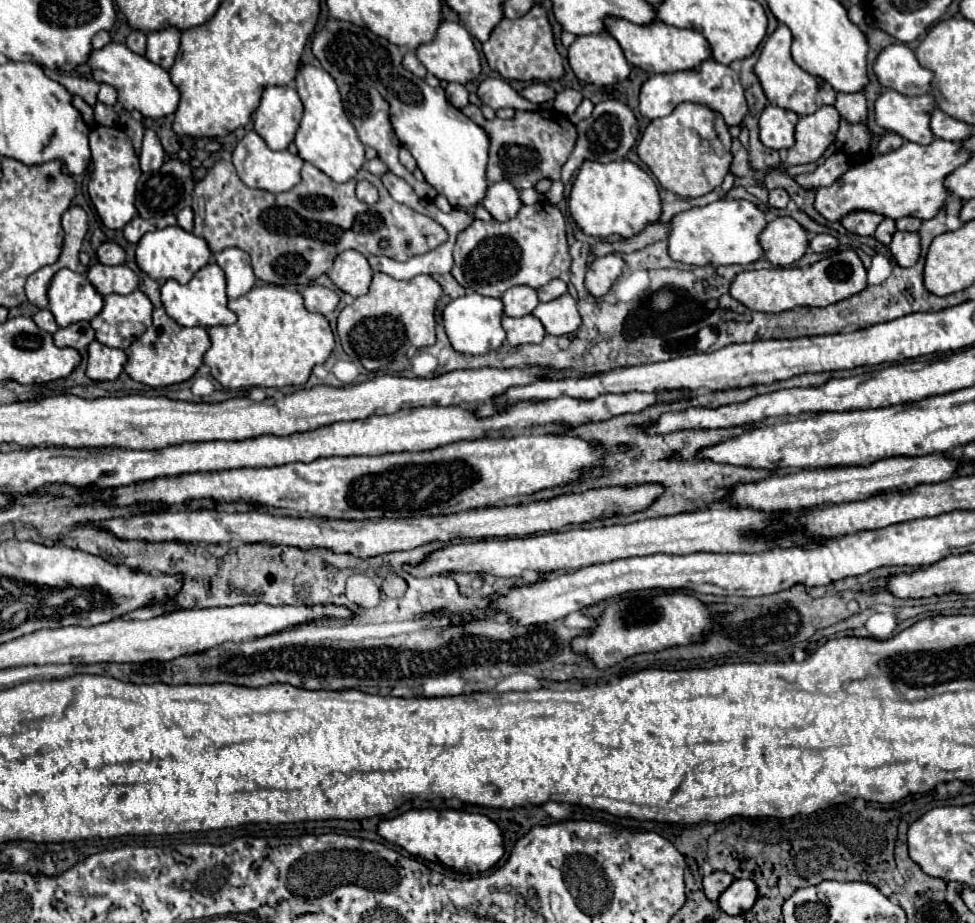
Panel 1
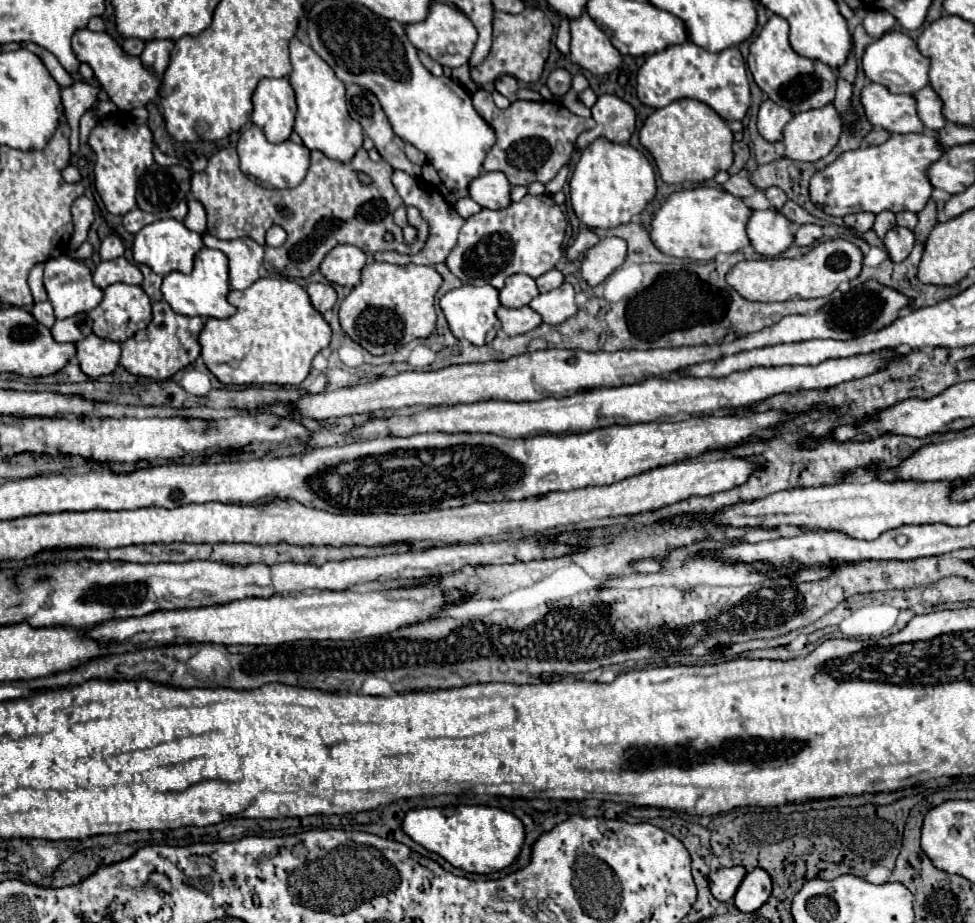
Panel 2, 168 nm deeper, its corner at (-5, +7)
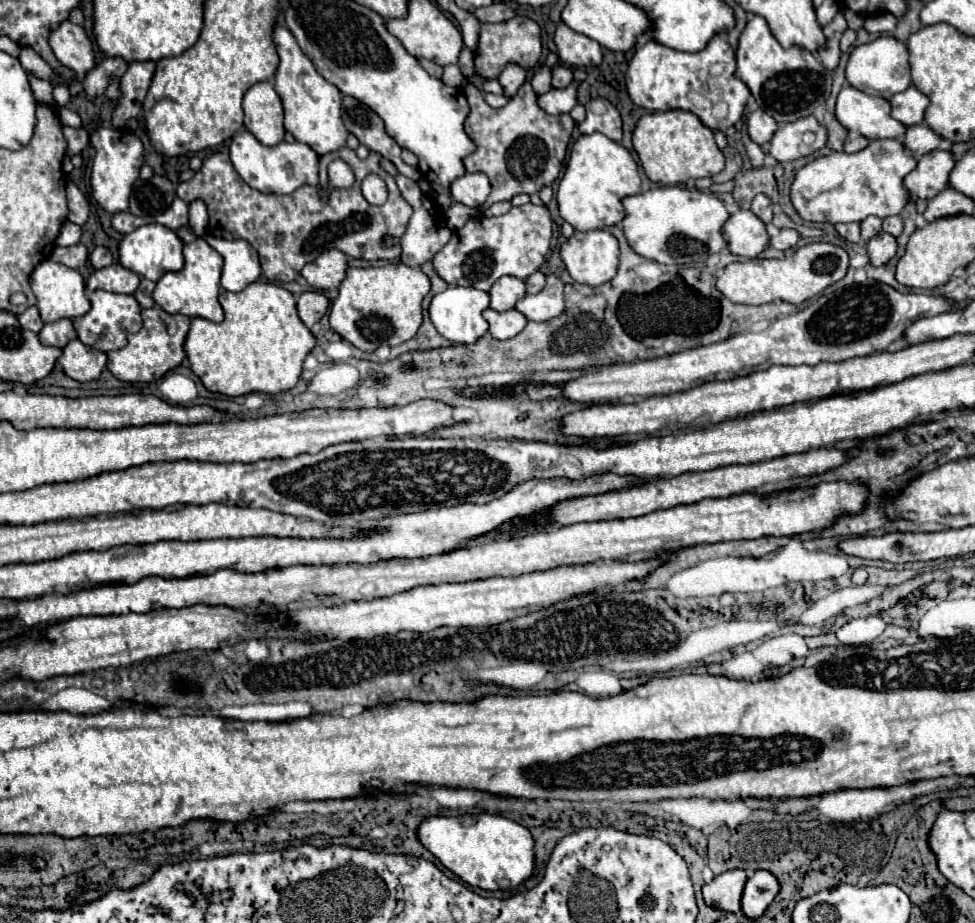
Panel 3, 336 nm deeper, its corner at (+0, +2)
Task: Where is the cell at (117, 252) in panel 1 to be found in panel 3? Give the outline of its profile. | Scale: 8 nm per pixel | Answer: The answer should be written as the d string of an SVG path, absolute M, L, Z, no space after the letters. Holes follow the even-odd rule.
M99 245L99 247L95 247L93 253L89 255L89 261L91 261L93 269L103 269L103 267L109 267L109 265L113 263L113 257L111 257L111 253L109 253L107 247Z

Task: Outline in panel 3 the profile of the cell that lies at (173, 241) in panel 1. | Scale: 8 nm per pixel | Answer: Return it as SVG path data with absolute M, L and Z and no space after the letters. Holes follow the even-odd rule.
M141 225L135 231L127 233L119 243L119 263L125 269L131 269L133 273L139 273L141 277L149 281L159 281L159 277L167 271L179 271L183 269L183 241L179 241L177 233L167 229L165 225Z

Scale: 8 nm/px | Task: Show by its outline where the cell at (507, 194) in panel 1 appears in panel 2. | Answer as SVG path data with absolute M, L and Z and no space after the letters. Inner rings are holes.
M484 172L470 184L470 198L488 210L504 210L512 204L510 182L502 172Z

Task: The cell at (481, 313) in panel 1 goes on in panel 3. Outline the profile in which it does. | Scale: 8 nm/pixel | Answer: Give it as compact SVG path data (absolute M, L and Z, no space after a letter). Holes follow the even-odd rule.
M447 287L445 291L433 295L431 303L429 303L429 317L431 323L435 325L435 329L449 341L453 343L461 343L461 345L469 345L475 343L485 331L487 331L487 321L483 319L483 309L489 307L489 293L479 291L479 289L471 289L471 287Z

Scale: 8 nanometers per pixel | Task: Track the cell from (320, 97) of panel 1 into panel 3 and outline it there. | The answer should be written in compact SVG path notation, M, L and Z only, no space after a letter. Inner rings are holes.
M275 25L273 41L279 53L279 67L273 77L273 87L283 103L285 111L285 129L305 145L311 145L319 155L341 149L347 141L347 129L341 121L341 101L343 95L335 85L331 85L323 75L317 73L311 59L299 49L295 37L287 27Z

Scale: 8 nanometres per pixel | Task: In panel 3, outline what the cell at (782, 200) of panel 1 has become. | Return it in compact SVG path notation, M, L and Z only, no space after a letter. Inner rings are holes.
M757 195L757 197L751 201L751 211L753 211L765 225L771 223L773 205L771 205L771 199L769 199L767 195Z

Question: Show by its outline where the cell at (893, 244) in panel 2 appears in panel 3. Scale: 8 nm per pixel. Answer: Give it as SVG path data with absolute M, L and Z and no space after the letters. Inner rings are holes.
M877 233L867 241L867 253L869 253L869 263L873 267L885 265L897 251L897 241L889 233Z

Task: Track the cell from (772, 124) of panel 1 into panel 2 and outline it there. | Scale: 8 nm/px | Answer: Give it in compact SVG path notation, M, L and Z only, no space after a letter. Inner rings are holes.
M764 100L760 104L760 112L758 112L758 132L764 136L764 140L768 142L778 142L782 140L782 130L784 126L792 120L792 112L784 106L778 106L772 100Z

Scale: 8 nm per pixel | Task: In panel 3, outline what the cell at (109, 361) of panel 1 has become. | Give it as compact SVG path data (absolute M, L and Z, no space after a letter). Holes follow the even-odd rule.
M79 339L69 341L63 347L61 357L57 359L57 365L63 369L63 373L81 383L97 379L105 369L105 363L107 363L107 355L103 351L95 347L87 347Z

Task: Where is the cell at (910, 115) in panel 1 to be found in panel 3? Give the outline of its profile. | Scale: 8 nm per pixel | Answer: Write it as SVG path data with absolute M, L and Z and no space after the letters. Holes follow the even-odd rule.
M845 85L837 97L835 117L847 131L857 131L869 141L873 139L901 139L905 125L891 117L891 105L883 97L859 93L859 89Z

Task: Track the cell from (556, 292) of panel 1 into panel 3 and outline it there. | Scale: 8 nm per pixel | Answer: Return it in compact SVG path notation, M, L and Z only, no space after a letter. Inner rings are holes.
M535 271L525 279L525 285L527 285L527 293L539 293L545 285L545 275L541 271Z

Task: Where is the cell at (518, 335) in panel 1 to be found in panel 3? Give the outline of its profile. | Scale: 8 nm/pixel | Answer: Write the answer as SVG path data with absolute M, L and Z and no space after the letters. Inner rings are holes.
M485 309L483 317L489 323L489 333L495 339L511 339L511 337L519 335L527 325L527 319L517 309L509 309L503 313L493 311L493 309Z

